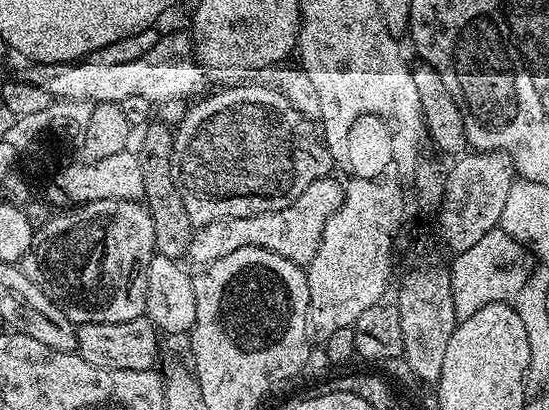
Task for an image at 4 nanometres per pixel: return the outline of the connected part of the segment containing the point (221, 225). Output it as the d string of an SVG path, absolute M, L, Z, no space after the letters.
M334 176L316 180L316 184L308 184L304 192L290 206L279 210L265 210L256 216L236 216L228 220L216 220L207 226L195 229L190 245L189 261L209 264L220 260L220 256L228 256L228 252L236 252L236 248L259 246L268 252L276 252L276 256L284 256L300 267L305 267L316 256L316 248L320 248L320 240L324 232L324 224L334 212L340 208L344 193L343 183L337 182Z

